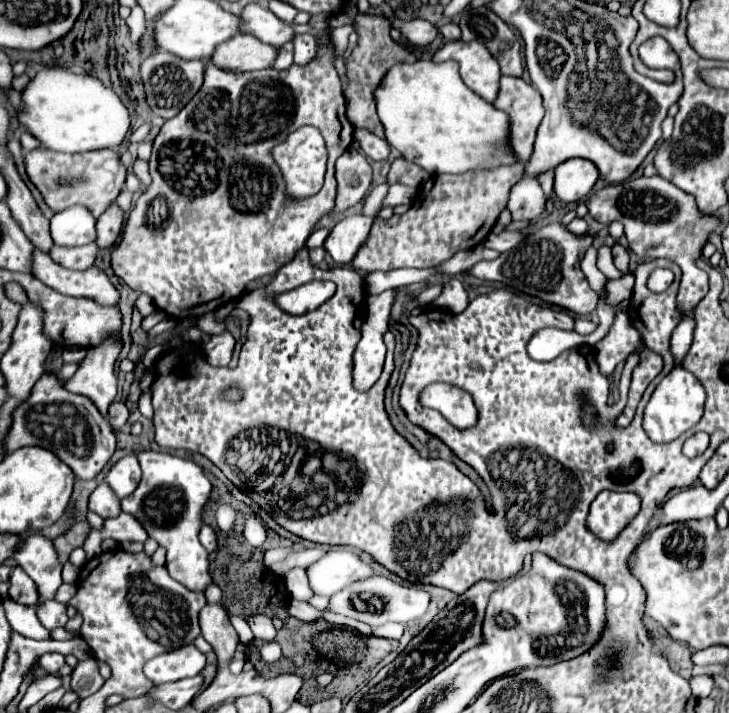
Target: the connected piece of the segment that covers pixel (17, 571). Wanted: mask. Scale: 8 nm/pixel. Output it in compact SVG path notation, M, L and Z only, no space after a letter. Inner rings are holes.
M16 566L10 574L10 598L24 606L32 606L40 600L36 584L32 582L30 576L24 574L24 570L20 566Z

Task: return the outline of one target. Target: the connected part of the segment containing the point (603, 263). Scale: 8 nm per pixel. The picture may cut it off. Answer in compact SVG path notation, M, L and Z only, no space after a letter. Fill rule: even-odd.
M600 246L600 248L598 248L598 262L596 262L596 266L598 266L598 270L600 270L606 278L610 278L610 280L622 276L622 274L616 270L616 266L612 264L612 256L610 256L610 248L608 248L608 246Z

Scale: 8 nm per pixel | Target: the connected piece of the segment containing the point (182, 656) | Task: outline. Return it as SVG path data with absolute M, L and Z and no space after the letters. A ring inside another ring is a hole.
M188 644L146 662L144 674L152 684L176 682L200 674L204 664L206 664L206 656L194 644Z

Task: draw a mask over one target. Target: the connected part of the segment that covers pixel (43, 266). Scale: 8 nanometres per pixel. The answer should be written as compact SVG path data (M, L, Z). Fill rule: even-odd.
M34 248L34 270L30 272L34 272L34 276L46 286L66 296L84 296L100 306L118 306L120 302L118 288L96 266L90 266L82 272L66 270L52 262L48 254L42 254L42 250Z

